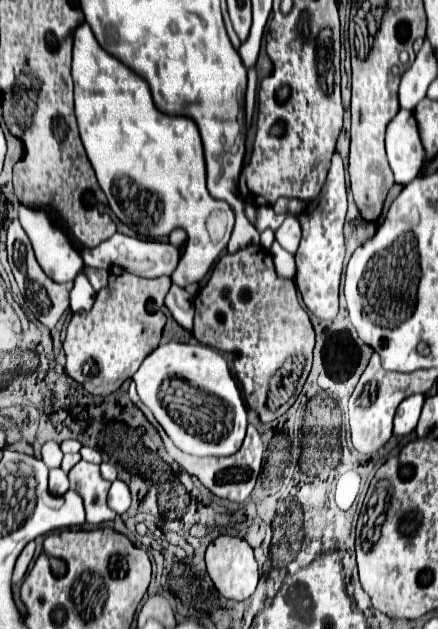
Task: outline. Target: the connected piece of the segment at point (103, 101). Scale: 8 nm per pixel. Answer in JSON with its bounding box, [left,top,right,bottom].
[72,23,234,287]

